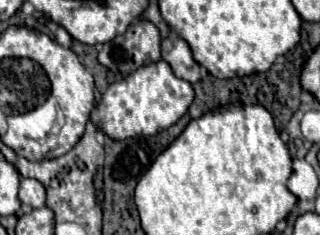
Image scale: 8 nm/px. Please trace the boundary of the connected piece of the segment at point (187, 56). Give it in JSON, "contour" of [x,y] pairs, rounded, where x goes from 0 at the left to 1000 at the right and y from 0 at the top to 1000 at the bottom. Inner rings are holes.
{"contour":[[[563,157],[513,166],[506,174],[506,251],[544,294],[544,311],[563,336],[581,336],[594,353],[625,345],[625,277],[606,260],[600,209],[575,166],[563,166]]]}

